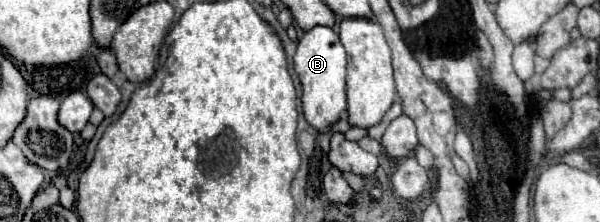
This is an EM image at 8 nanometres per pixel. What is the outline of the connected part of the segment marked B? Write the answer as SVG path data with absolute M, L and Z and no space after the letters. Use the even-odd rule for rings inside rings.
M313 26L307 30L297 44L297 52L293 56L295 72L303 86L303 114L307 122L319 132L327 132L333 122L337 122L347 110L345 96L345 68L347 54L339 42L339 34L329 26Z

